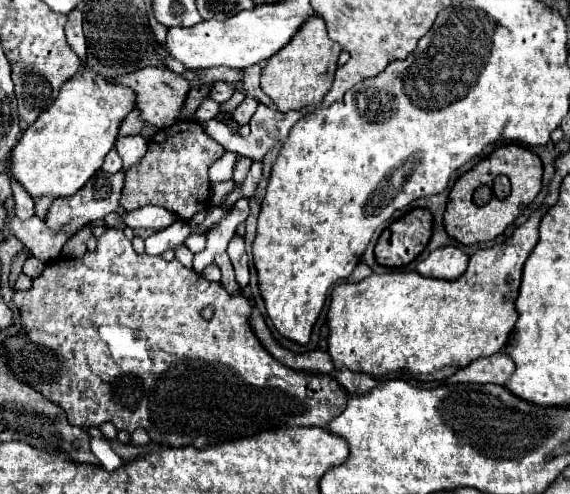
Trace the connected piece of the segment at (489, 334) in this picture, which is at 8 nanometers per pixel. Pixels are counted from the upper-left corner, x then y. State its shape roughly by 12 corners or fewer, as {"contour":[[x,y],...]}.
{"contour":[[536,211],[456,281],[334,287],[328,355],[432,383],[502,351]]}

